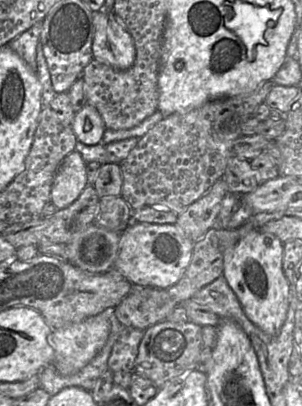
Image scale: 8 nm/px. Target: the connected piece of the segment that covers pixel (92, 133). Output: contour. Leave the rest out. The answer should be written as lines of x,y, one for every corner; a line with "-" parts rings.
86,104
75,114
71,128
77,141
85,145
97,145
102,143
102,136
106,130
98,111

